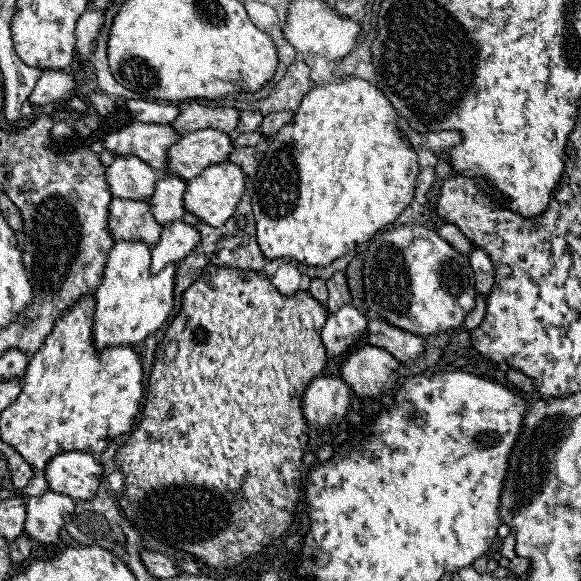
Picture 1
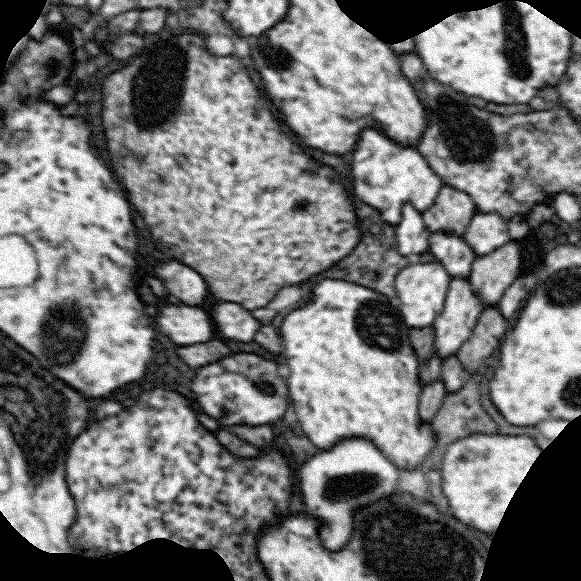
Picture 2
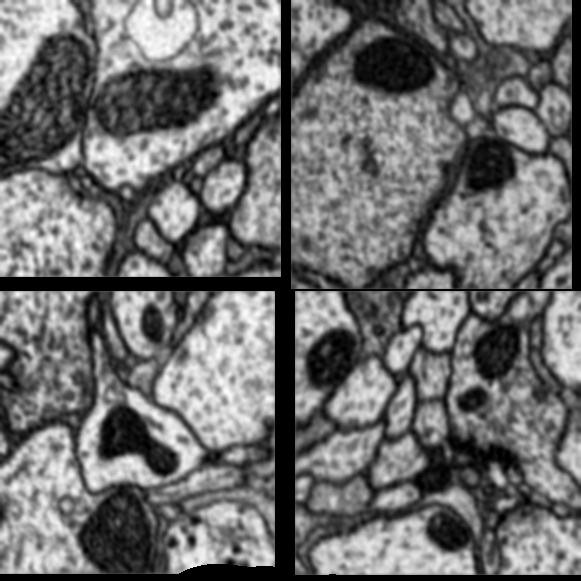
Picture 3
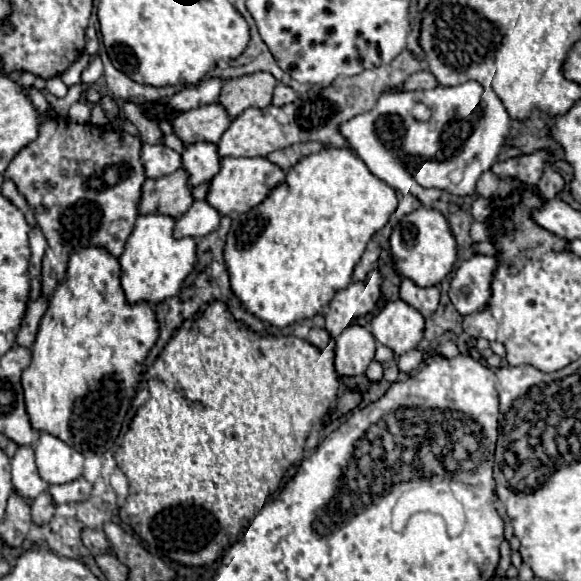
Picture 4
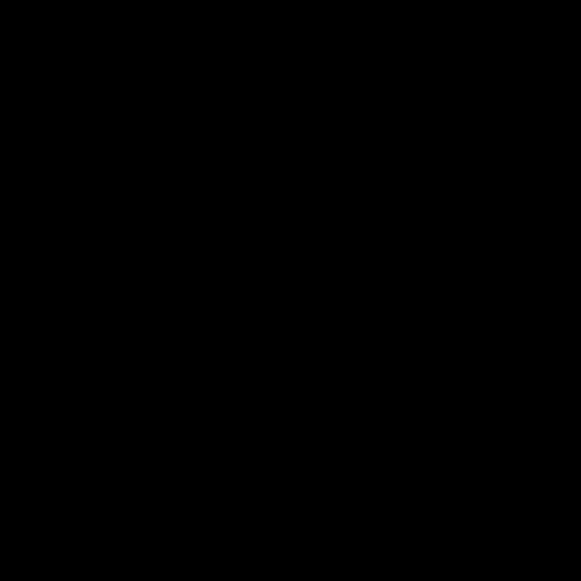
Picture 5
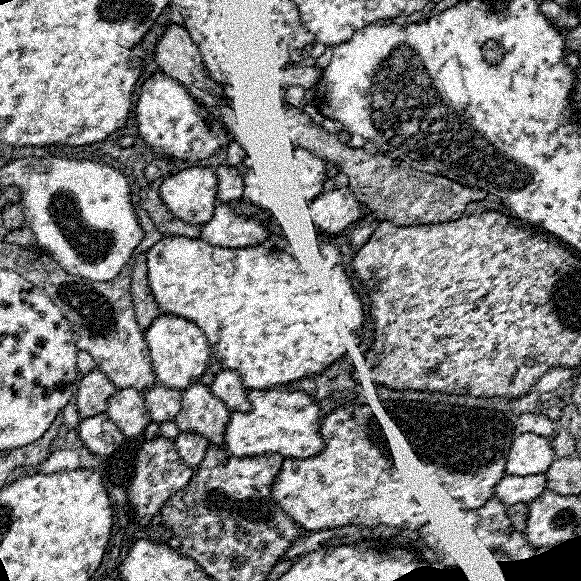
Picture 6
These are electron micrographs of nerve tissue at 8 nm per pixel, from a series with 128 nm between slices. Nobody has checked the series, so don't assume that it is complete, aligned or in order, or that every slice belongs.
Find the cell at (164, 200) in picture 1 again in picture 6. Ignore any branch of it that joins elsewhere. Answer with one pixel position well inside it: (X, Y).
(165, 404)

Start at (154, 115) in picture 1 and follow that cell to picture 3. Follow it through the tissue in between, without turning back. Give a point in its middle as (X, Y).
(398, 497)

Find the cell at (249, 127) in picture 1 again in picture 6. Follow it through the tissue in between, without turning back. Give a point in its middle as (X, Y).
(85, 363)

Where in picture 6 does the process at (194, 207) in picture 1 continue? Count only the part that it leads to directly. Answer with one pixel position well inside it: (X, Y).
(179, 352)

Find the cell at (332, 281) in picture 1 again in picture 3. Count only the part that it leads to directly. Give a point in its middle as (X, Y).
(195, 297)

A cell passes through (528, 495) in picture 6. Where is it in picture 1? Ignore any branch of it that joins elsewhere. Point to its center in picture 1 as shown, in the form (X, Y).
(9, 521)

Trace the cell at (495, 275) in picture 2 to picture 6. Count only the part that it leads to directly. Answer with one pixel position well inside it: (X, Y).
(129, 408)

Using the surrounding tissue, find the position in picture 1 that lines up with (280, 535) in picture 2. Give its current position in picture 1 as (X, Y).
(519, 159)

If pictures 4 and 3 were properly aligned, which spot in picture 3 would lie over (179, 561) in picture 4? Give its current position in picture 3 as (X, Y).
(398, 28)

